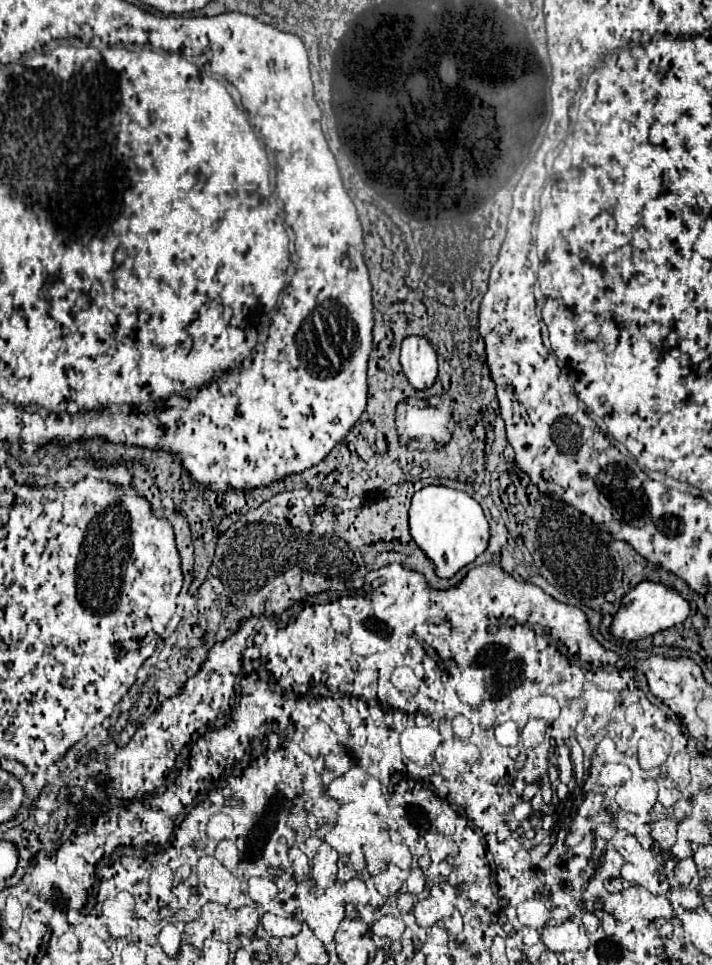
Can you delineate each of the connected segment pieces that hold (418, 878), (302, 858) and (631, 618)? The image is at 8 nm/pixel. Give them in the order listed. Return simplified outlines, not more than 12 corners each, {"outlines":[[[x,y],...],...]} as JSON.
{"outlines":[[[420,867],[412,870],[405,887],[412,895],[419,895],[429,884]],[[294,844],[288,857],[296,882],[309,879],[309,859]],[[643,581],[623,597],[609,633],[619,641],[679,625],[689,603]]]}

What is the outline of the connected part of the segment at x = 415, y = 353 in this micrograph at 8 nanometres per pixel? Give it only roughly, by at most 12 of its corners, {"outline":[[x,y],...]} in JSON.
{"outline":[[425,337],[403,339],[401,367],[415,391],[437,379],[437,355]]}

